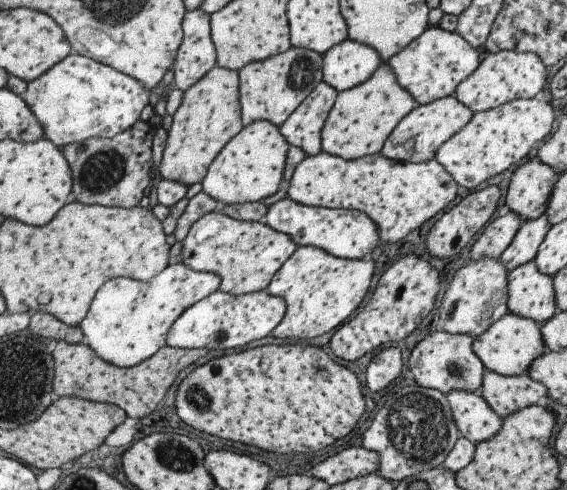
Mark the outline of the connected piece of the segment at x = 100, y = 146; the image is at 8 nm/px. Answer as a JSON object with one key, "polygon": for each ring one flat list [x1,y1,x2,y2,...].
{"polygon":[[139,120,114,138,89,138,62,148,74,181,72,199,85,205,138,207,153,177,152,138,155,132,149,122]]}

